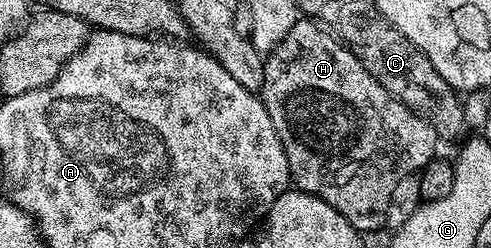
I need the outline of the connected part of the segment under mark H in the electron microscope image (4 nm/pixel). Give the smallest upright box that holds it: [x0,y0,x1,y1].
[258,20,438,232]

